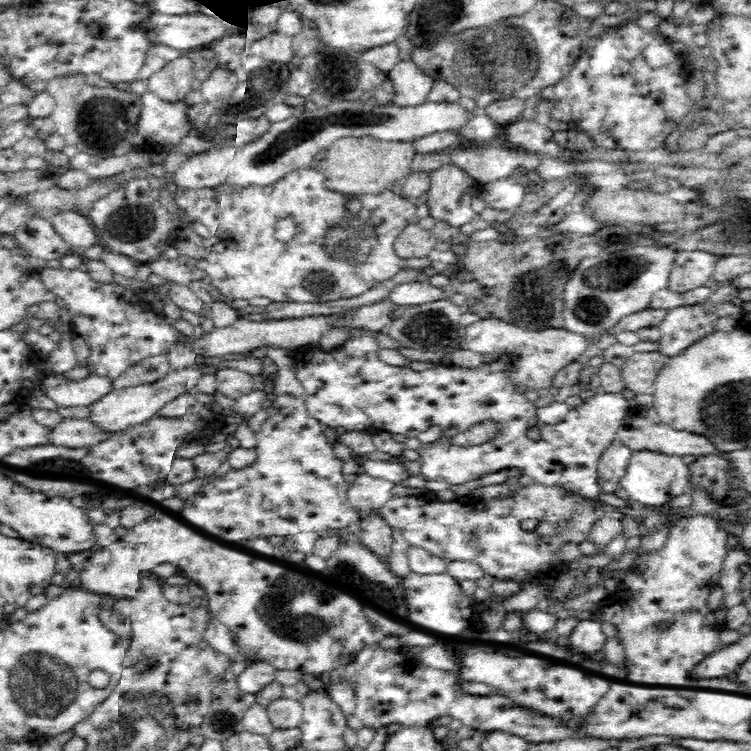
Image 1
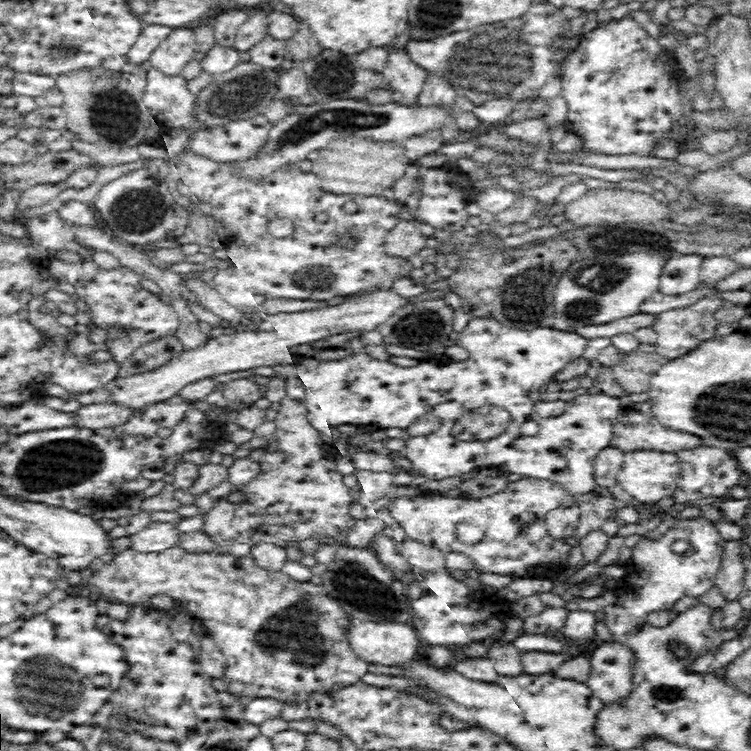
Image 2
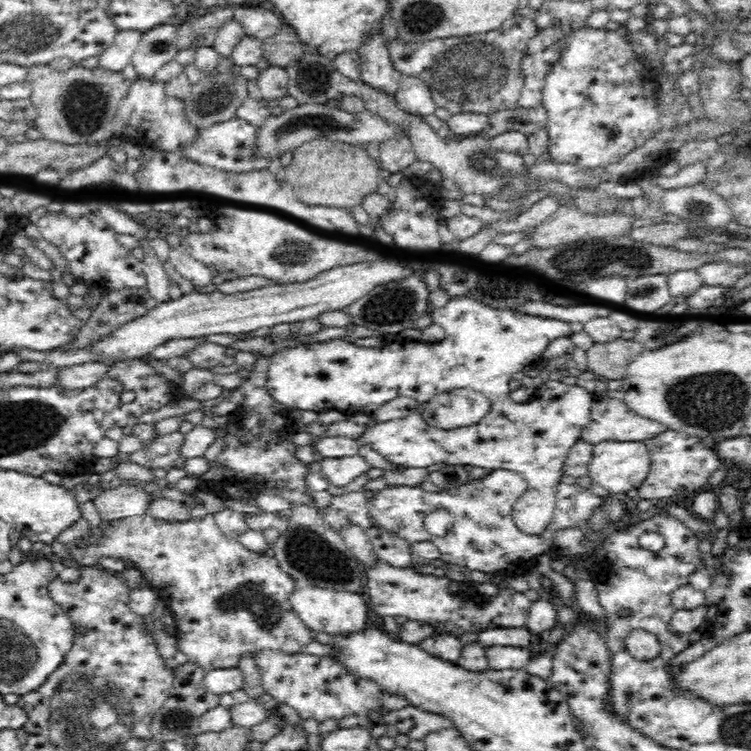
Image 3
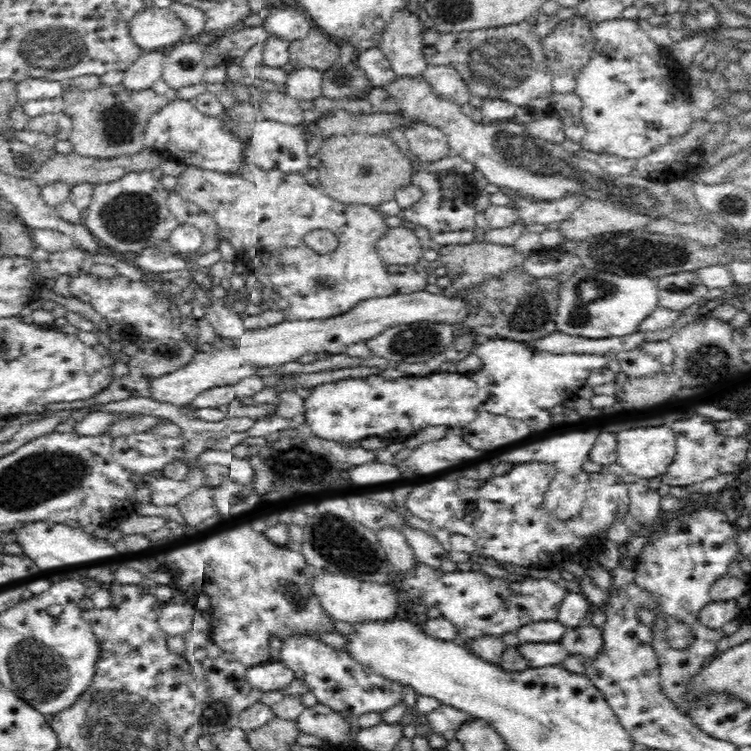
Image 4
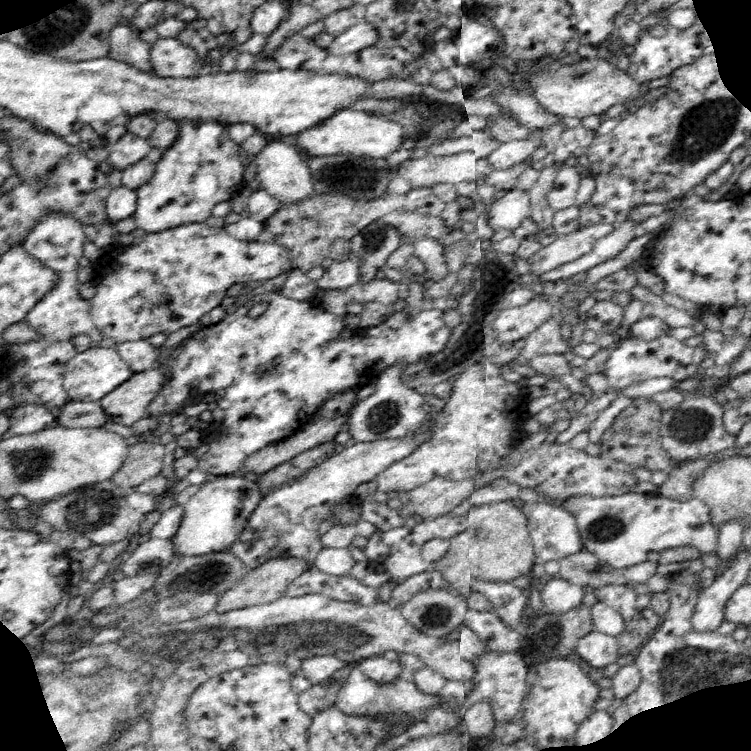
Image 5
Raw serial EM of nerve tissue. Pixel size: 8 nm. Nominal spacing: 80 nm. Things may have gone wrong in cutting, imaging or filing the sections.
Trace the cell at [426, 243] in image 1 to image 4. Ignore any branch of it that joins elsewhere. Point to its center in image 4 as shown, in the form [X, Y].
[401, 246]

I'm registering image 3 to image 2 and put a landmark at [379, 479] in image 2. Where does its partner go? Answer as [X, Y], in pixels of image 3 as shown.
[350, 468]

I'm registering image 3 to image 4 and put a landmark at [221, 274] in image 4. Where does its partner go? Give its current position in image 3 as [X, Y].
[192, 219]

